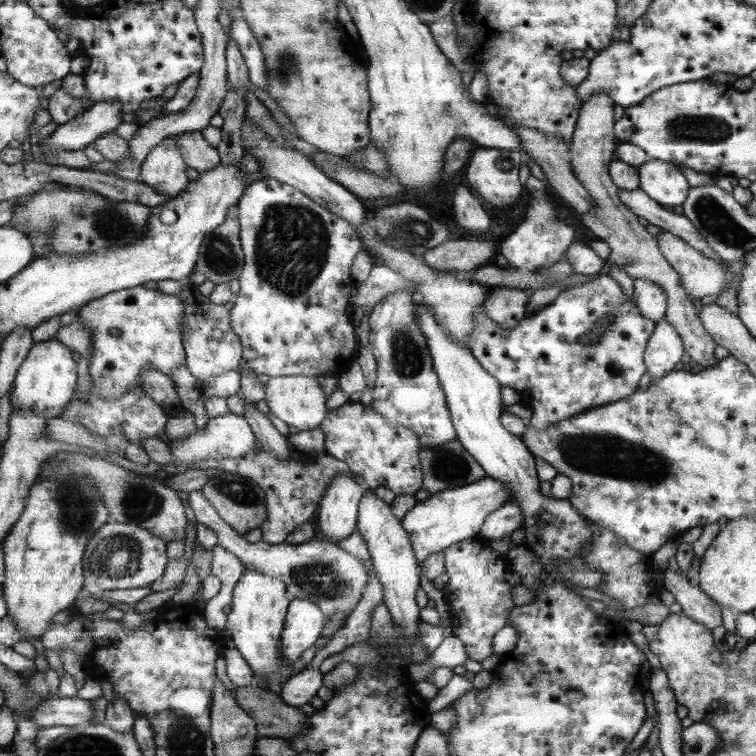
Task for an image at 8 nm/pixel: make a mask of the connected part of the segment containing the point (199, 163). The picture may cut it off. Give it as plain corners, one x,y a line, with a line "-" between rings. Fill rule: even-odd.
202,131
183,133
177,138
178,148
182,150
183,157
199,174
212,170
221,164
219,152
204,140

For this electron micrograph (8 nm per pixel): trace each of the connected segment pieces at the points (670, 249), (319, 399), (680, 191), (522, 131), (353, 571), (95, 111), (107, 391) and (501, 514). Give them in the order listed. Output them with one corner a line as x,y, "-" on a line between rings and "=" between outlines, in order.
660,229
660,236
657,241
659,248
663,252
663,256
671,262
672,269
679,273
683,280
684,289
688,292
688,297
693,300
700,300
704,296
714,295
716,298
720,296
720,292
724,292
726,286
732,284
732,288
738,292
738,273
733,272
728,264
718,265
712,259
706,259
702,253
698,253
696,249
684,243
680,238
673,236
670,232
=
310,376
269,377
269,381
265,383
265,400
276,418
300,431
321,427
323,420
328,416
326,396
316,379
=
654,159
639,166
639,179
639,188
661,205
683,205
691,188
676,165
=
516,125
510,127
520,137
523,152
542,168
548,178
548,184
553,188
555,194
564,199
563,202
568,205
570,211
576,212
578,217
589,213
593,209
593,200
585,186
582,186
582,183
574,176
571,169
570,148
565,140
530,127
517,127
=
195,490
189,497
189,506
194,510
197,522
213,530
221,547
237,556
245,568
256,568
265,576
279,577
287,585
287,596
292,600
308,599
316,603
324,613
325,623
336,611
351,612
356,607
368,575
364,565
354,555
346,553
337,544
328,540
321,541
315,538
294,545
285,542
268,544
262,540
250,543
219,515
202,494
201,490
=
120,102
94,103
83,114
58,125
47,138
40,138
39,146
68,152
84,150
104,133
114,132
124,122
120,118
122,113
=
143,287
128,288
124,291
112,292
111,295
103,295
100,299
84,304
79,308
77,318
85,324
85,328
89,328
91,334
92,356
90,356
88,374
99,396
120,396
133,388
142,387
144,369
154,369
171,376
174,369
187,363
186,349
183,345
185,307
178,296
168,296
158,289
154,291
=
506,504
489,515
480,530
480,535
490,540
512,536
517,528
523,526
523,520
523,510
518,505

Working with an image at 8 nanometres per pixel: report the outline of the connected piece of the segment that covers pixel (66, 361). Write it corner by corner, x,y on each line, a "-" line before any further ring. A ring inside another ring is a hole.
52,338
34,344
13,382
10,399
13,411
29,410
46,419
60,416
74,397
76,376
78,372
76,362
72,360
72,350
62,341

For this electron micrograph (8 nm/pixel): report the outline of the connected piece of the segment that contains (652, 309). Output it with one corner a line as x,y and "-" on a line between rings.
636,278
634,282
634,302
640,312
650,320
658,322
665,316
667,298
664,289
650,280

